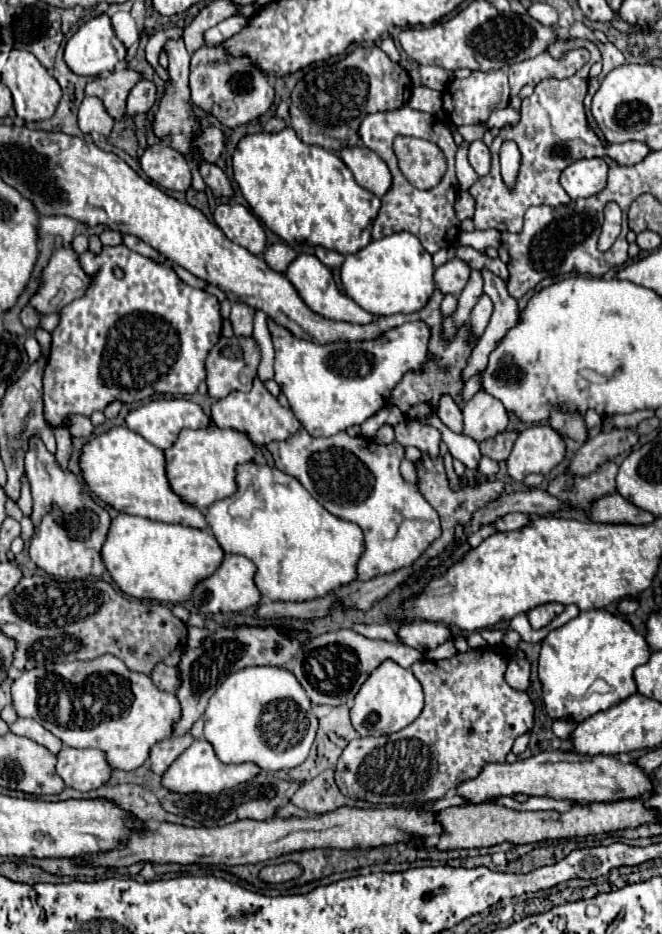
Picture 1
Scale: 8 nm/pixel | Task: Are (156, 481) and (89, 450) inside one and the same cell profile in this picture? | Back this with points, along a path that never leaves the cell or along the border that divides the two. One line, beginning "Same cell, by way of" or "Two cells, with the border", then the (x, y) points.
Same cell, by way of (142, 493)

